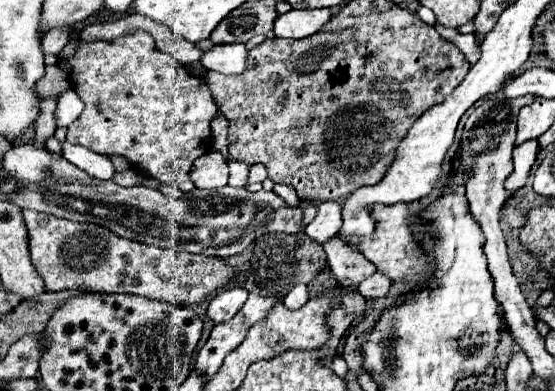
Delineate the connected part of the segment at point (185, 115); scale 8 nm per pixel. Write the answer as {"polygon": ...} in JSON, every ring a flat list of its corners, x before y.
{"polygon":[[141,30,123,34,111,42,81,42,69,66,73,74,71,84,85,104,81,116,67,128,67,140,71,144,81,144,97,154,123,156,139,174,151,176,181,192,195,188,189,170,201,154,211,150,211,120,217,114,217,104,203,78,185,74,185,66,157,50,153,36]]}

